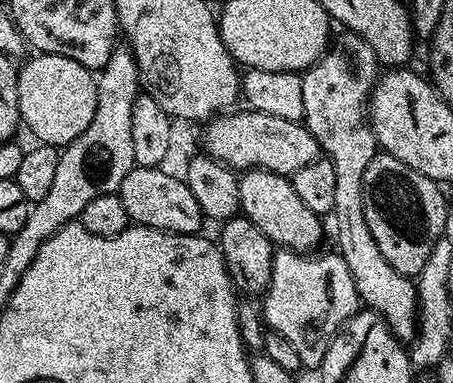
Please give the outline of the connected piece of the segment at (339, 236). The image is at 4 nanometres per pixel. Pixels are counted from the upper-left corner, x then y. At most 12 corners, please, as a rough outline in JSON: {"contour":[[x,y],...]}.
{"contour":[[353,33],[302,75],[304,125],[336,169],[337,254],[403,341],[418,289],[364,221],[379,150],[364,104],[380,75]]}

